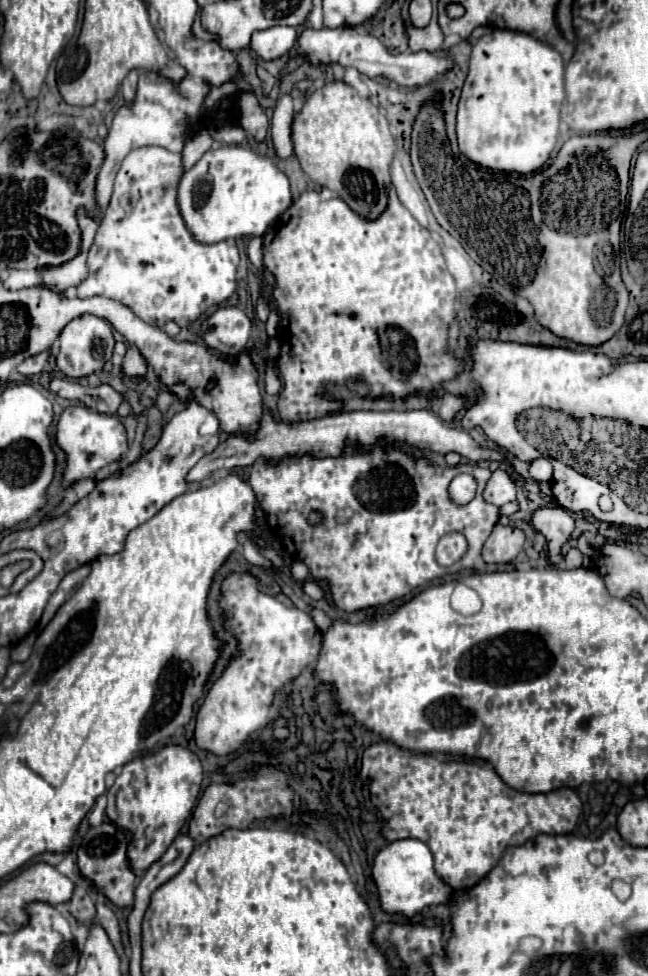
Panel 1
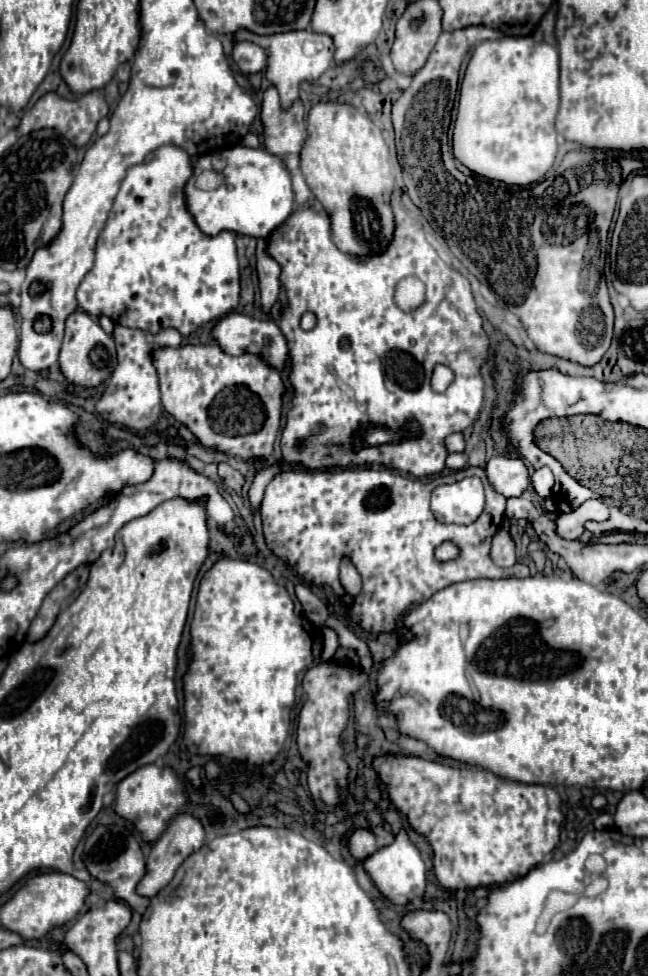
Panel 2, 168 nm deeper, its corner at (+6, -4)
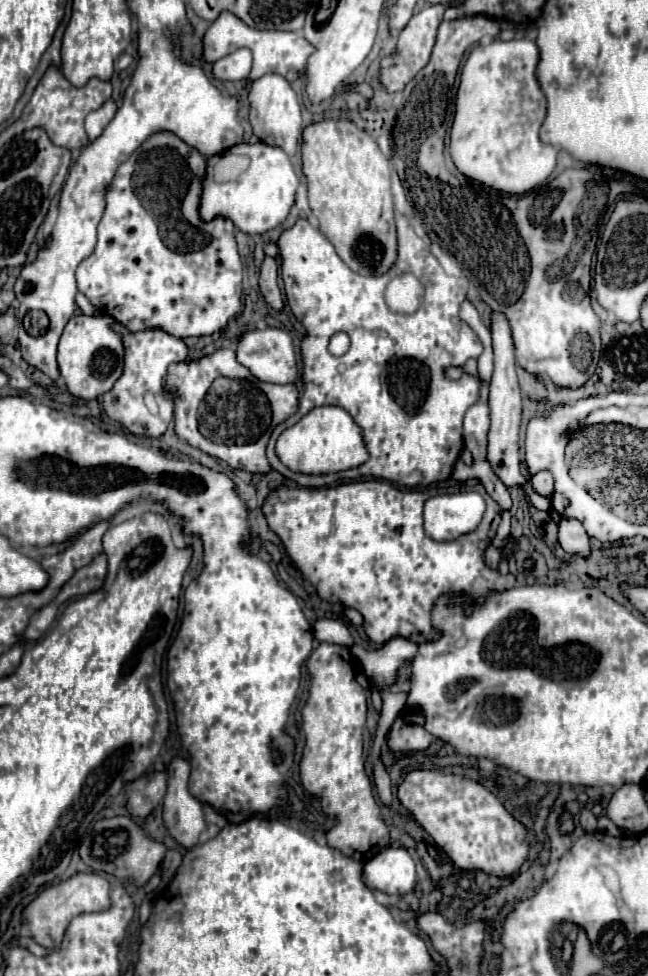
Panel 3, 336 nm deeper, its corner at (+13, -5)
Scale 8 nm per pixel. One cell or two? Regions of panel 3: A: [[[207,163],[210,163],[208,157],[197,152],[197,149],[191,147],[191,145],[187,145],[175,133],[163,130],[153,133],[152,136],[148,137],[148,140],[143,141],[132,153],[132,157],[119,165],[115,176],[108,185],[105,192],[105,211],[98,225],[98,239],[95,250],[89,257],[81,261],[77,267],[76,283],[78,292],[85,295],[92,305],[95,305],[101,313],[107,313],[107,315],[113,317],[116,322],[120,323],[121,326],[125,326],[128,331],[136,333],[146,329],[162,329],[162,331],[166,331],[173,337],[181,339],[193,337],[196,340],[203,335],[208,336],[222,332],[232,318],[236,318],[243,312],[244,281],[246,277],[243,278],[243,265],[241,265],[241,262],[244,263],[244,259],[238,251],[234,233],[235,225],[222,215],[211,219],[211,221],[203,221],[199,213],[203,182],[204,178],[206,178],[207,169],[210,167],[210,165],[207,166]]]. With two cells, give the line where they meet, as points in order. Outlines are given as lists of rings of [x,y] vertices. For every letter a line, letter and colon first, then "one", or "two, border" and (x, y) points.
A: one

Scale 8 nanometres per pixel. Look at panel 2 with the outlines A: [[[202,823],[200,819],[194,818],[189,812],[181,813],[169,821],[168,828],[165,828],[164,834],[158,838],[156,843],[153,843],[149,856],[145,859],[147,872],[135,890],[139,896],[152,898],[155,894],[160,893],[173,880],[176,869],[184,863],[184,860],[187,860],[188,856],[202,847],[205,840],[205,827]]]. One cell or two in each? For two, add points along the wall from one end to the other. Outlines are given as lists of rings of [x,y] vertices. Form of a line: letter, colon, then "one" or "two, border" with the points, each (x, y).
A: one

